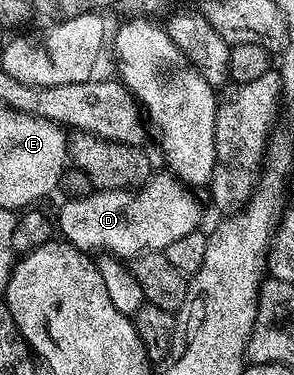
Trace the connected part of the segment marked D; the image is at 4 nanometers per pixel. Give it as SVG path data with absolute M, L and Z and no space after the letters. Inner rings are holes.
M156 174L149 179L134 194L130 190L125 191L101 191L96 190L94 195L81 197L80 199L67 199L64 207L57 215L57 231L66 242L71 243L78 251L96 253L103 251L108 256L120 261L131 261L140 255L146 255L148 251L166 252L173 241L185 237L185 233L193 233L200 226L199 207L187 196L188 188L173 178L170 174Z

